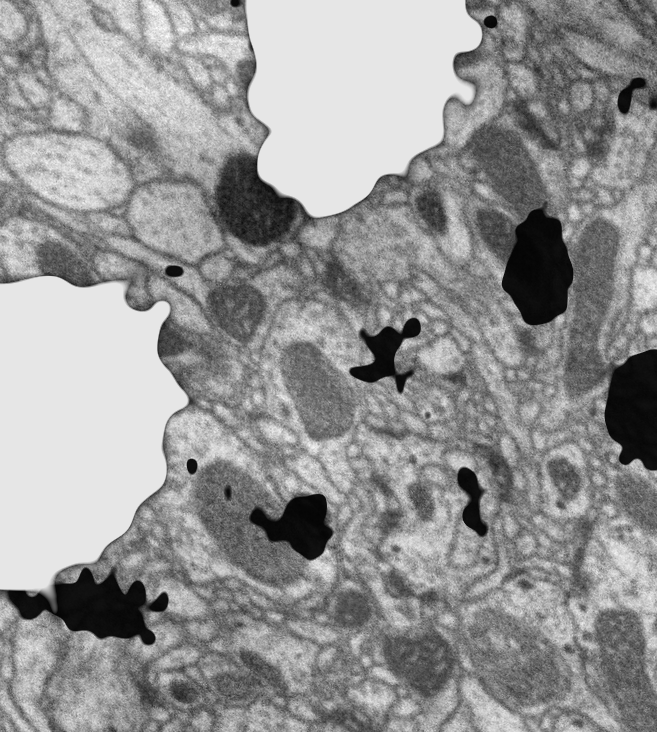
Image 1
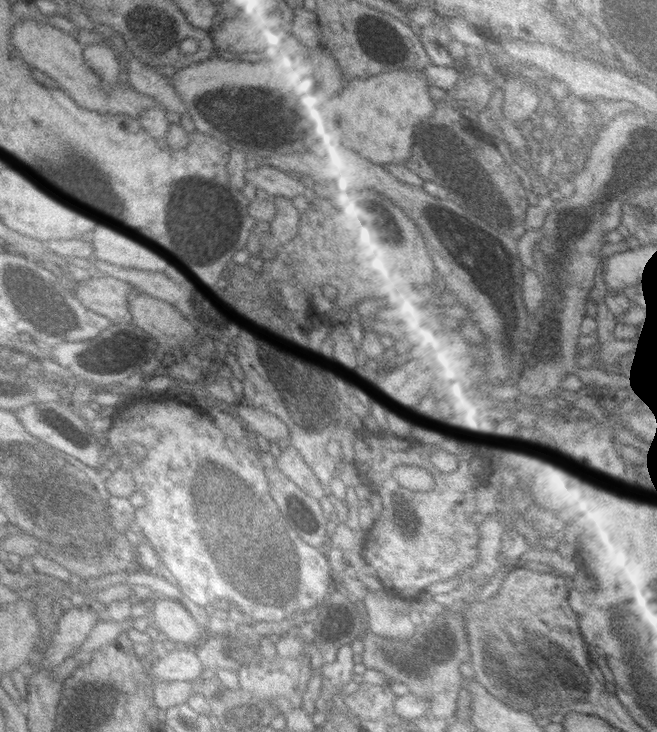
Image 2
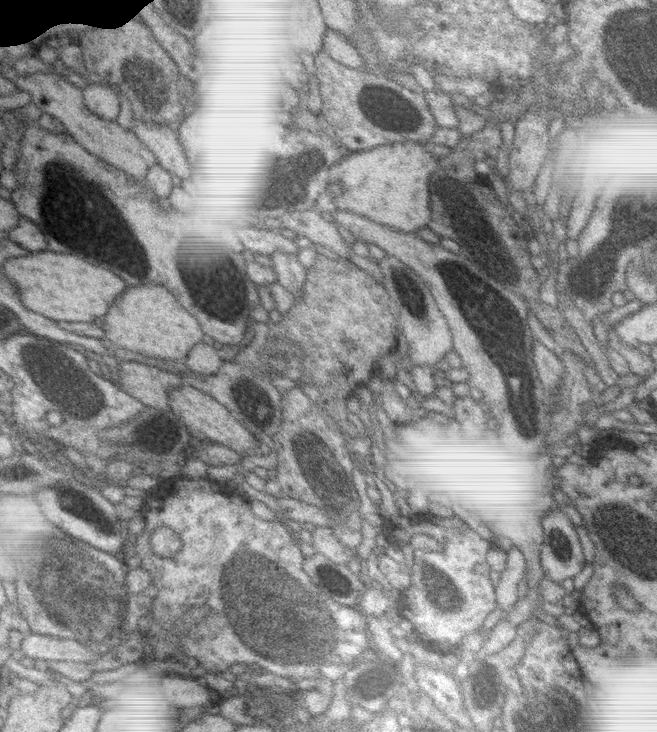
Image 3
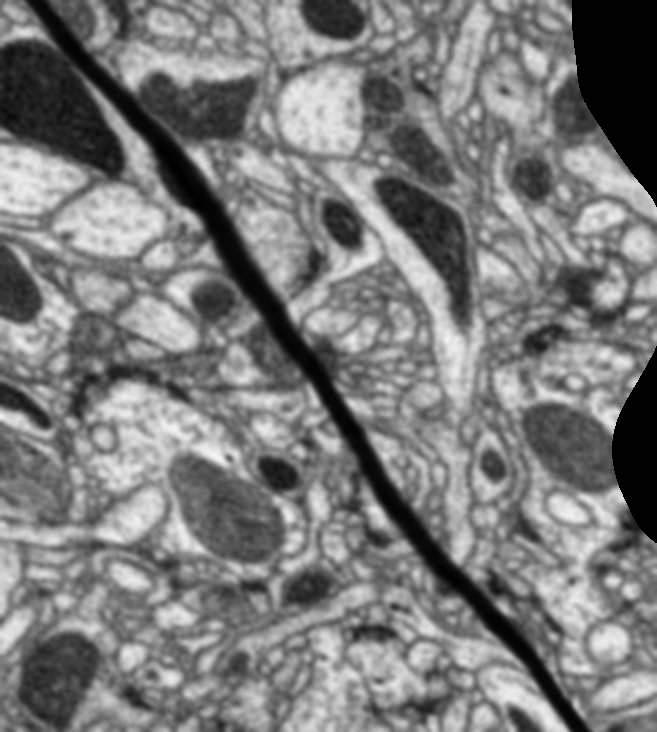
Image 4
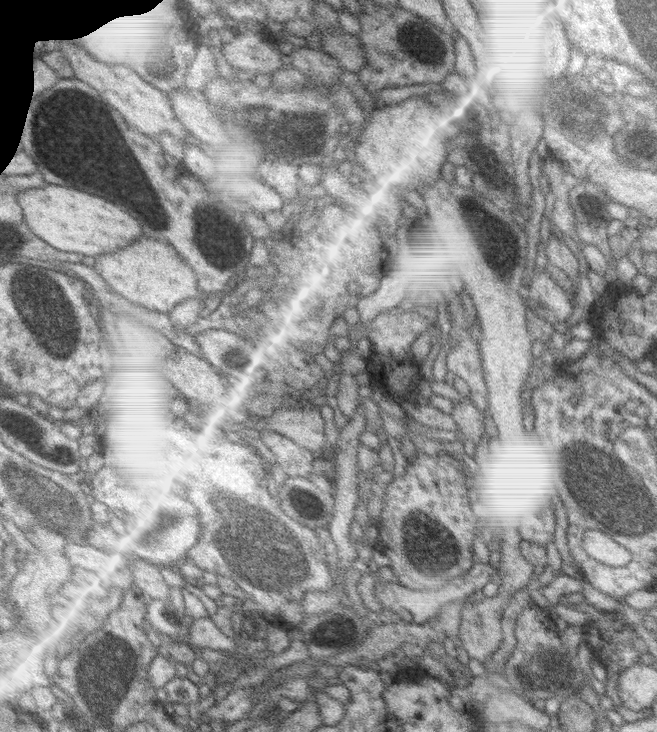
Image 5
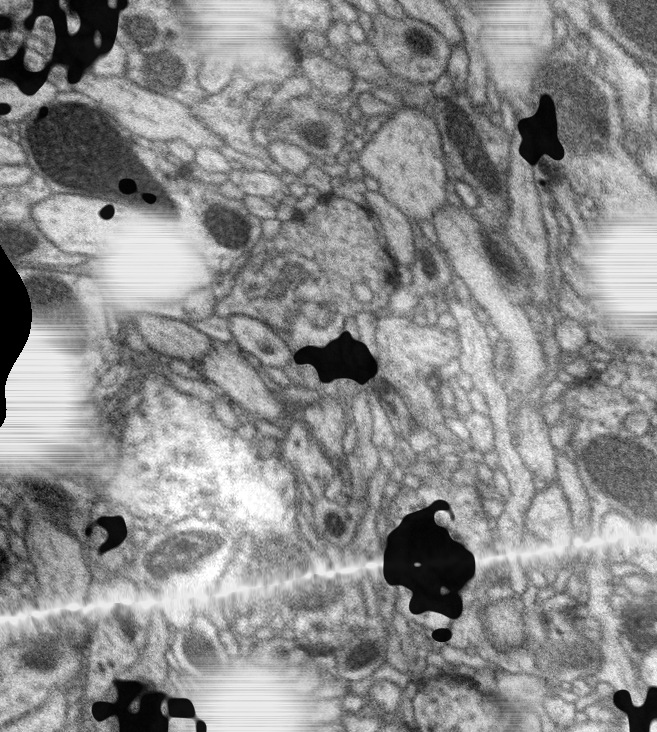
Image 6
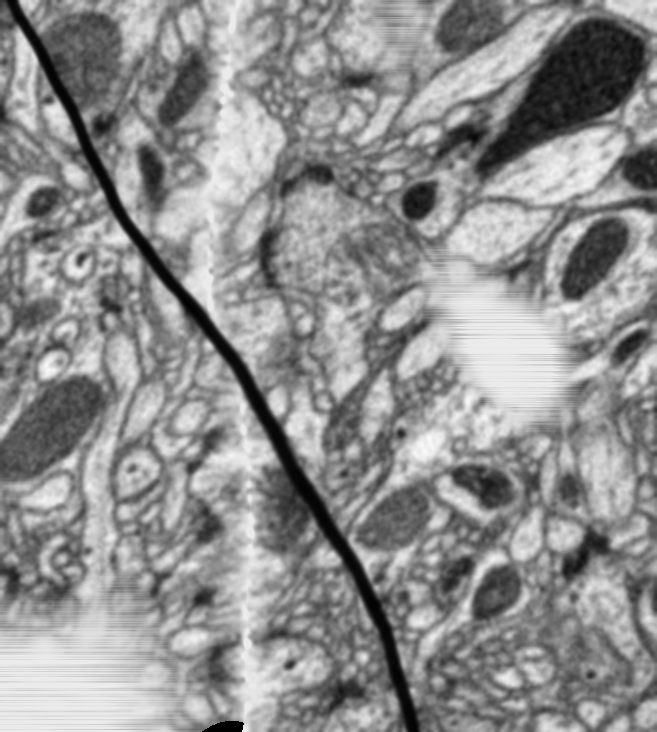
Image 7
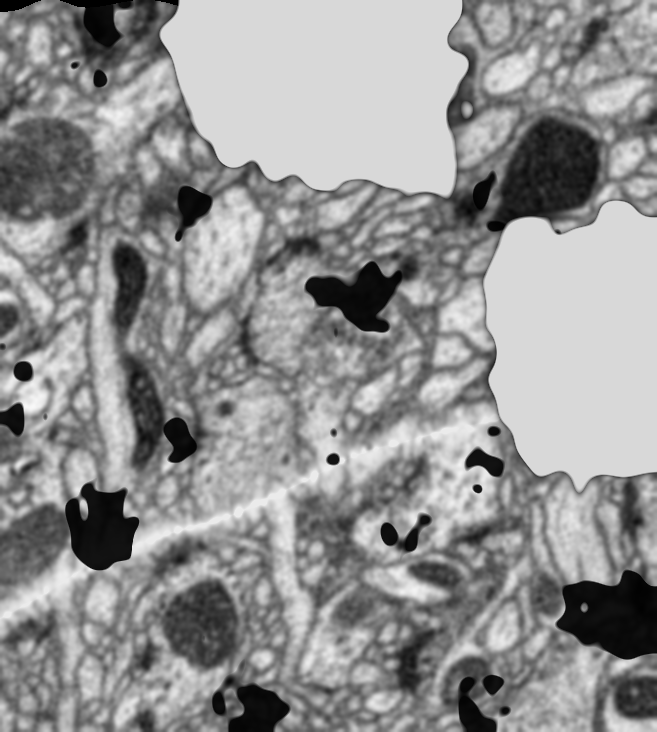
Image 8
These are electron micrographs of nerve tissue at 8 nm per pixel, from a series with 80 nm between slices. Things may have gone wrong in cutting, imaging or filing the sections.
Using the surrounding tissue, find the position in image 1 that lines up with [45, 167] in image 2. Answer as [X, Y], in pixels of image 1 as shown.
[101, 102]

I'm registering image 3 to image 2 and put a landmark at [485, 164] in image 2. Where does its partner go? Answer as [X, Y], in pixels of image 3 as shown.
[496, 219]

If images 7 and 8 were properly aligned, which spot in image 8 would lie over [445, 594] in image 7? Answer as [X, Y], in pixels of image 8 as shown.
[414, 682]

